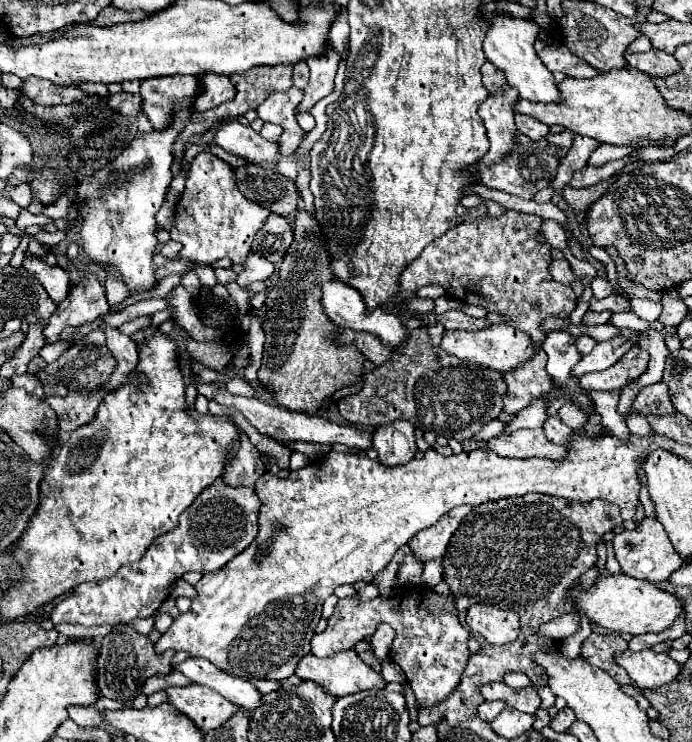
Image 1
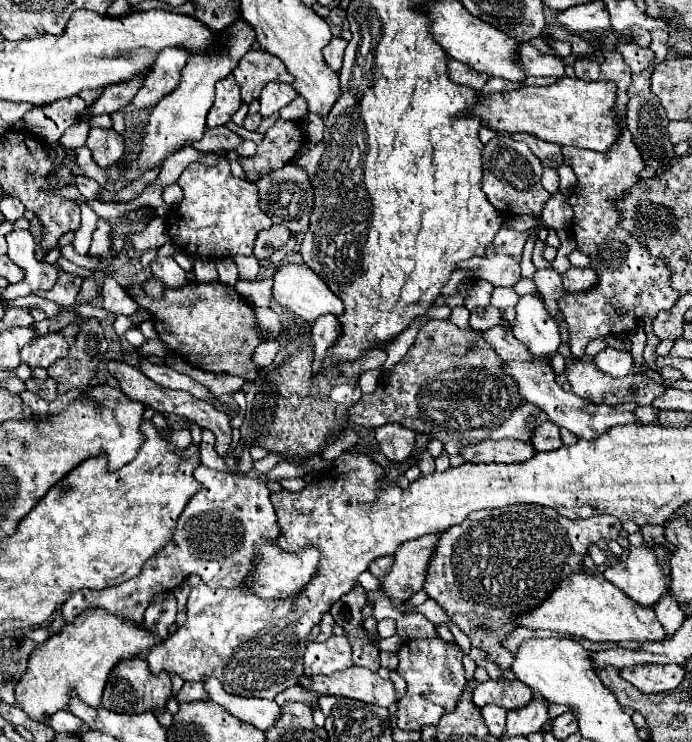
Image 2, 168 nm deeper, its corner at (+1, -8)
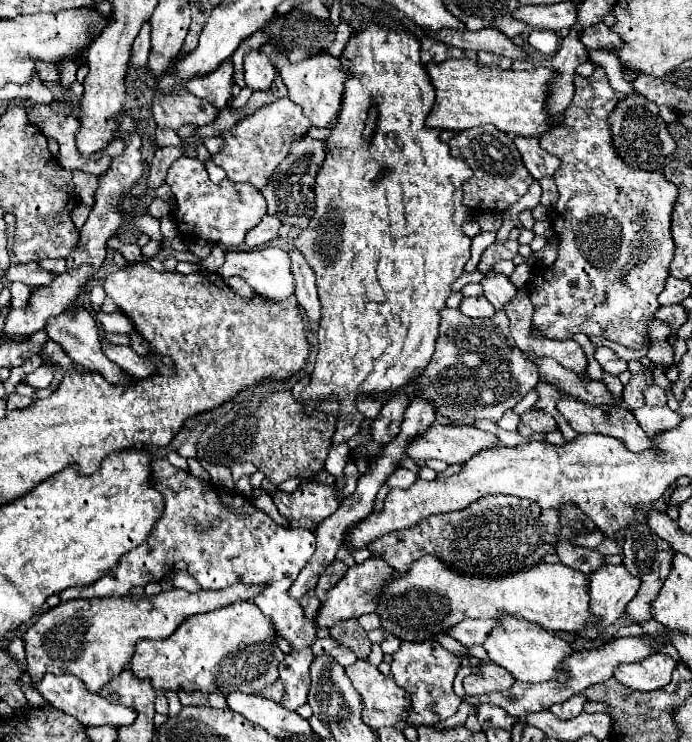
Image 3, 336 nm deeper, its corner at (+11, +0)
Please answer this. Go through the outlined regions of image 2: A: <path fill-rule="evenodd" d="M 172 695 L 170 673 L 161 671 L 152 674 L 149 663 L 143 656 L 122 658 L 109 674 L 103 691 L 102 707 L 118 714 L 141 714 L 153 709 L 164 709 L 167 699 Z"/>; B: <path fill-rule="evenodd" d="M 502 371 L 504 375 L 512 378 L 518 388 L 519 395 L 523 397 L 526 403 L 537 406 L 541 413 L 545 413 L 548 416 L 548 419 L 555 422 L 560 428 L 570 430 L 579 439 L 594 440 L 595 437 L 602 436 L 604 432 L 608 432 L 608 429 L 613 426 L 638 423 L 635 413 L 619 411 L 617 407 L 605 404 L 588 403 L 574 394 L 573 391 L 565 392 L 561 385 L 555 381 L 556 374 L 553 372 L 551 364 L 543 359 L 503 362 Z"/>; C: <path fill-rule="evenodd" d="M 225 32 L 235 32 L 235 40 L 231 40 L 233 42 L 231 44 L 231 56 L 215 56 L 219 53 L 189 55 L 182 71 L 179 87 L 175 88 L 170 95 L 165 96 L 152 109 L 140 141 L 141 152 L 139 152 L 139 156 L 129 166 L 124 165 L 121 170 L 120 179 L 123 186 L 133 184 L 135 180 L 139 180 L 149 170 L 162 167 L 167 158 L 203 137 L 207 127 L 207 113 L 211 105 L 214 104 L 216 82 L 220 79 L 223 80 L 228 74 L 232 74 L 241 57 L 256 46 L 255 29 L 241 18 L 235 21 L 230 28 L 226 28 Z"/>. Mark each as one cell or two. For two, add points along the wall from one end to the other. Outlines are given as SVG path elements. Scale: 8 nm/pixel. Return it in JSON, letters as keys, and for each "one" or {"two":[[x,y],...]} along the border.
{"A":"one","B":"one","C":"one"}

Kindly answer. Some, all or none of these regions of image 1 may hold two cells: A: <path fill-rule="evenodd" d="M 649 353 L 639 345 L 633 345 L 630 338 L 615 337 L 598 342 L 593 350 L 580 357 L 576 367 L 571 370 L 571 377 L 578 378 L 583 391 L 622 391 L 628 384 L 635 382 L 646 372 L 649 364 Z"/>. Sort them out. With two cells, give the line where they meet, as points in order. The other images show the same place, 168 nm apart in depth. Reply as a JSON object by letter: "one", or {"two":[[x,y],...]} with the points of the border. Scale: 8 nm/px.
{"A":{"two":[[633,345],[622,357],[606,369],[584,373],[579,379]]}}

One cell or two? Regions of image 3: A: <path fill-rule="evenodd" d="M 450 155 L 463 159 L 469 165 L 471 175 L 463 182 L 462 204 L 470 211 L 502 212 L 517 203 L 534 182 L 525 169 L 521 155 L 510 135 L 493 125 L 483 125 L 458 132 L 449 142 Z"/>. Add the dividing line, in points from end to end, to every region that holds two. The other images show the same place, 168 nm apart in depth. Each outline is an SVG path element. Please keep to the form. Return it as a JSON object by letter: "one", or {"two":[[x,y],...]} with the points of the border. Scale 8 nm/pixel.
{"A":"one"}

